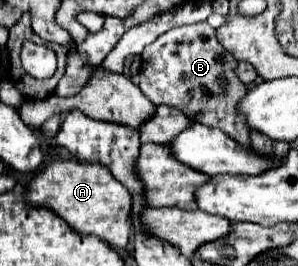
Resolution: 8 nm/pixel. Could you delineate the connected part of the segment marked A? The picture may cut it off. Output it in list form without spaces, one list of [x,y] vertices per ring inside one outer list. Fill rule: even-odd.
[[[53,160],[41,168],[27,186],[29,206],[49,208],[63,218],[71,230],[81,236],[99,236],[113,248],[125,248],[131,234],[131,194],[101,164],[83,164],[77,160]]]

